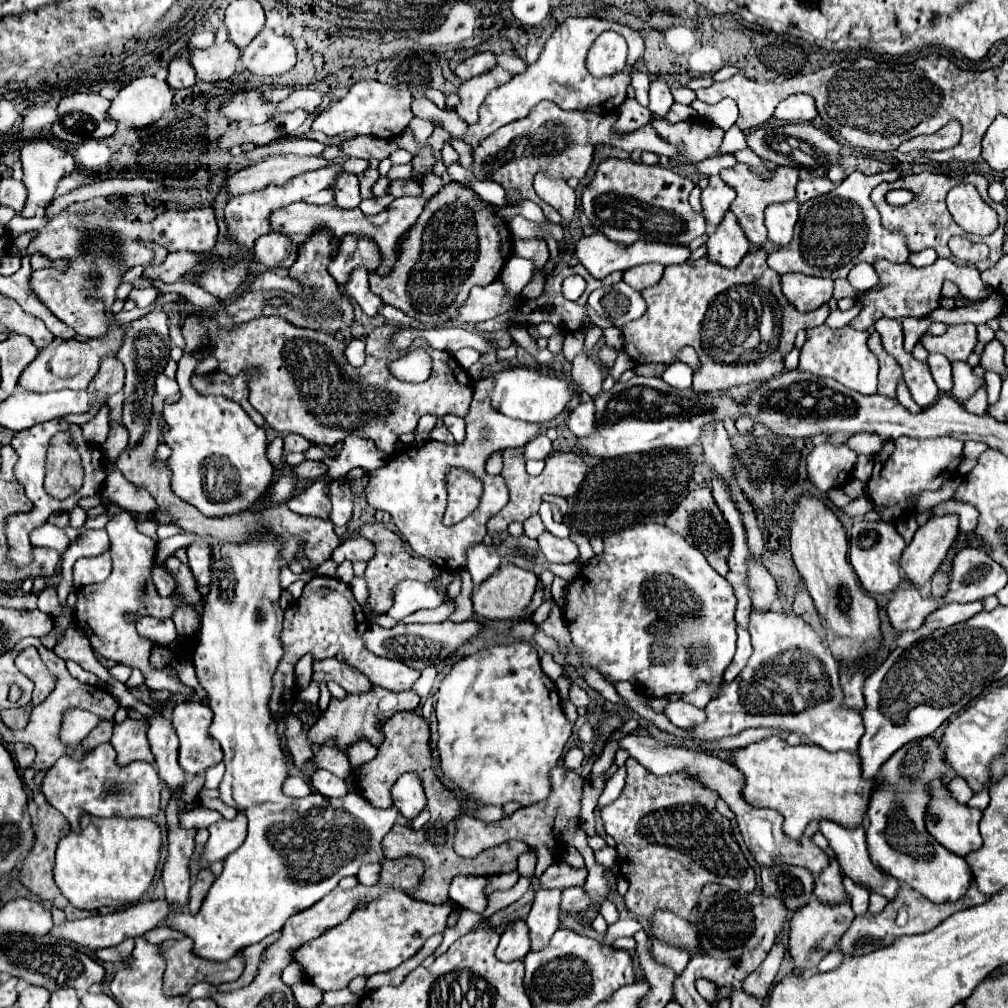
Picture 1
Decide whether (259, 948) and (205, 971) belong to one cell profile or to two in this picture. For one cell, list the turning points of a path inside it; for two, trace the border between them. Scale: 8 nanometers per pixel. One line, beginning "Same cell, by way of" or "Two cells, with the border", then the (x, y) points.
Two cells, with the border (217, 986), (221, 985), (222, 983), (237, 981), (240, 978), (240, 975), (242, 975), (242, 973), (244, 972), (246, 966), (242, 950)

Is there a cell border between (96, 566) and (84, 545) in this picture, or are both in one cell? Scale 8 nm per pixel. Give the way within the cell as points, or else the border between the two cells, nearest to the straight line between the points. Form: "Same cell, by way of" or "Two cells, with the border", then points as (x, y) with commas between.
Two cells, with the border (76, 589), (74, 587), (73, 570), (76, 561), (84, 557), (93, 557), (97, 554), (109, 552)

